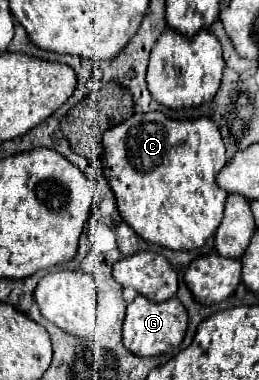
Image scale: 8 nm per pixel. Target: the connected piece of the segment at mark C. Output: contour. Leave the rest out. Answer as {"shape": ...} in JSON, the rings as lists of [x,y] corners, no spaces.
{"shape":[[[160,110],[136,112],[124,124],[110,128],[104,134],[104,174],[116,196],[116,206],[124,222],[136,230],[146,242],[160,244],[170,250],[194,250],[210,238],[224,212],[228,192],[216,184],[216,174],[226,164],[222,136],[210,118],[194,120],[172,120]]]}

